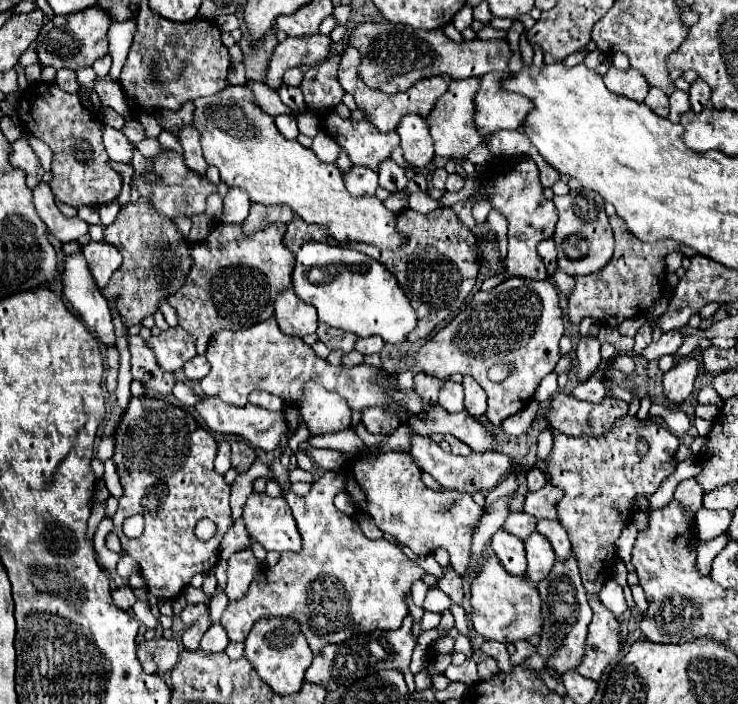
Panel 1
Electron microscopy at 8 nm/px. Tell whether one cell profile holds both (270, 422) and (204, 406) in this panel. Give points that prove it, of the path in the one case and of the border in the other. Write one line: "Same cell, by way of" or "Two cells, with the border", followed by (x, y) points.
Same cell, by way of (256, 417), (217, 427)

